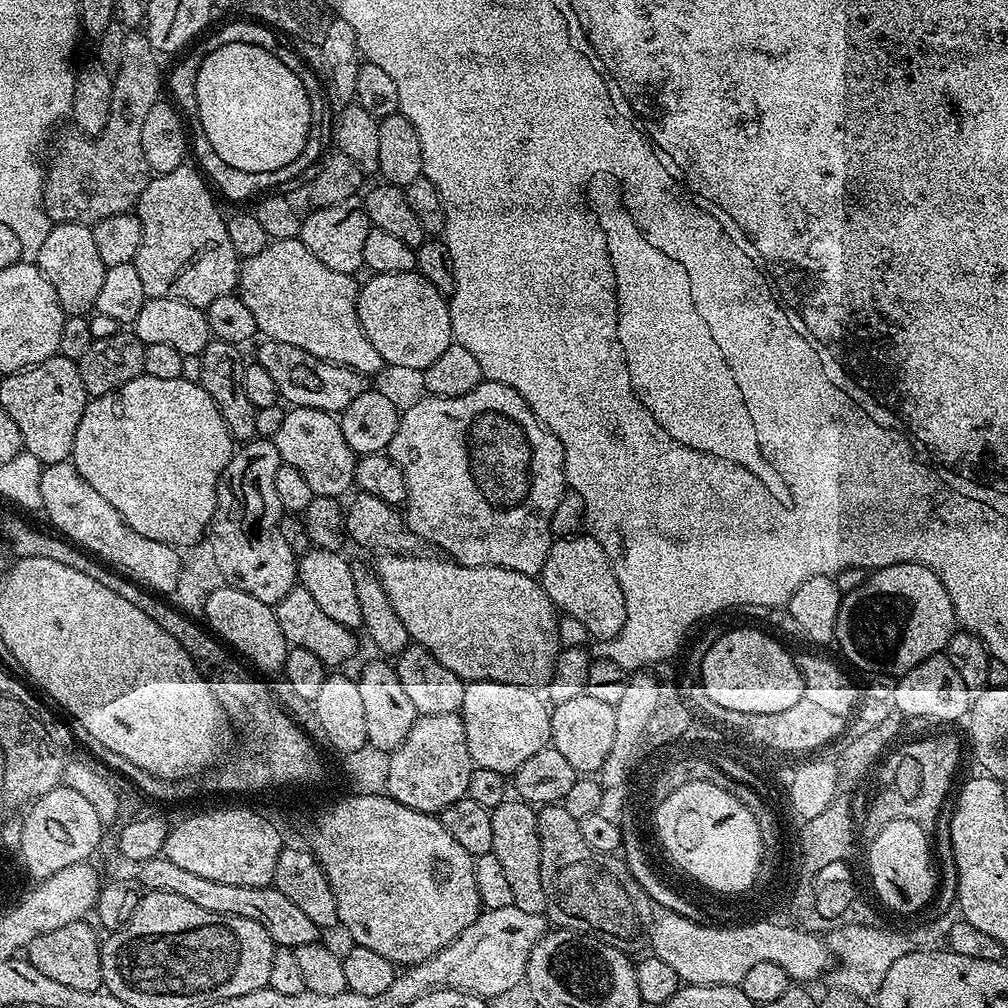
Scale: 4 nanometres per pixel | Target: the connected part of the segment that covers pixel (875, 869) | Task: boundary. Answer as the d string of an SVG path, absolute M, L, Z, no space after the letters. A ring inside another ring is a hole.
M885 820L879 825L876 837L868 844L868 876L876 896L896 912L916 912L927 909L937 894L938 868L934 863L934 848L930 843L929 829L918 826L913 820Z

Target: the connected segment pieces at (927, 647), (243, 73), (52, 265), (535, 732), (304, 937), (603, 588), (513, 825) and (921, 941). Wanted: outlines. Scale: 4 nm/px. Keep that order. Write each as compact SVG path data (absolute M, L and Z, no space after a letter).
M895 564L875 569L858 590L841 595L835 643L840 644L845 658L854 667L899 678L926 662L926 658L943 653L957 628L956 607L950 602L950 594L946 594L946 586L942 586L938 574L921 564Z
M230 42L226 46L215 46L204 57L196 79L196 115L200 117L202 130L206 130L206 138L210 138L210 146L214 146L214 154L218 154L218 158L222 158L222 162L226 162L226 166L234 166L234 170L239 172L262 174L266 170L282 170L286 166L297 163L301 159L299 156L305 155L312 134L310 98L306 94L306 86L302 86L302 82L298 82L298 74L294 74L294 70L288 69L282 61L274 58L274 54L270 54L270 50L262 50L262 46L254 46L246 42Z
M53 223L34 263L50 282L50 286L54 286L54 294L58 294L58 302L65 316L88 316L95 309L105 266L98 254L89 225Z
M489 680L465 683L458 715L466 730L470 758L478 768L514 774L526 758L534 758L538 750L549 747L552 739L550 704L535 688Z
M158 855L143 860L138 866L138 883L141 889L149 892L165 892L178 894L178 898L186 898L202 910L210 910L210 914L226 914L238 918L250 918L250 922L258 922L266 934L270 934L272 943L281 948L297 949L307 944L317 943L318 929L309 916L303 913L286 894L282 894L275 886L230 886L230 882L214 882L210 878L201 878L199 874L185 870L175 862L170 862L166 855Z
M581 534L557 539L546 554L546 566L542 566L538 579L552 605L563 615L578 618L589 637L597 636L601 642L607 642L622 630L626 622L626 598L622 598L622 586L614 578L606 550L593 536Z
M519 798L503 800L491 809L490 827L494 833L491 852L498 858L510 885L512 905L526 914L544 916L546 912L546 890L542 890L542 858L538 838L537 809Z
M931 919L910 932L878 928L866 924L848 924L826 936L829 953L840 966L829 973L831 987L846 988L865 998L875 997L885 974L899 958L914 952L938 952L947 947L951 923L947 919Z

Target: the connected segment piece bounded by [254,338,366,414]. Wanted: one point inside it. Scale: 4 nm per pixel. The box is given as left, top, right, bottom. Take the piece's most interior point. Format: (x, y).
(307, 382)

